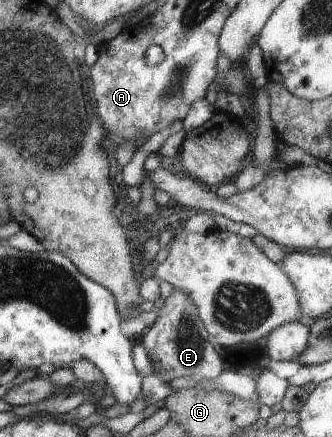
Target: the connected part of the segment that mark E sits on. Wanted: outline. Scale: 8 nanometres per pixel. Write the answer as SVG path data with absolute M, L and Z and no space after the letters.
M173 288L172 292L164 300L162 307L154 309L157 317L153 323L148 325L141 333L141 344L145 349L147 357L153 364L151 369L157 372L156 377L162 382L169 382L176 378L193 378L194 380L211 380L223 371L221 361L214 345L209 341L209 335L204 329L203 321L197 316L196 306L189 299L189 296L178 288Z

